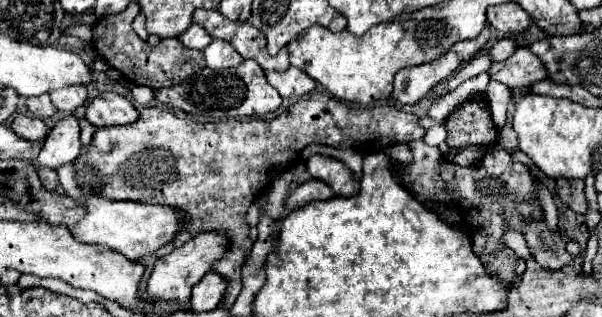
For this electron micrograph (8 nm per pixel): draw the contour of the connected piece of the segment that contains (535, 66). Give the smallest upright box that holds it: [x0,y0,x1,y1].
[489,46,548,87]

